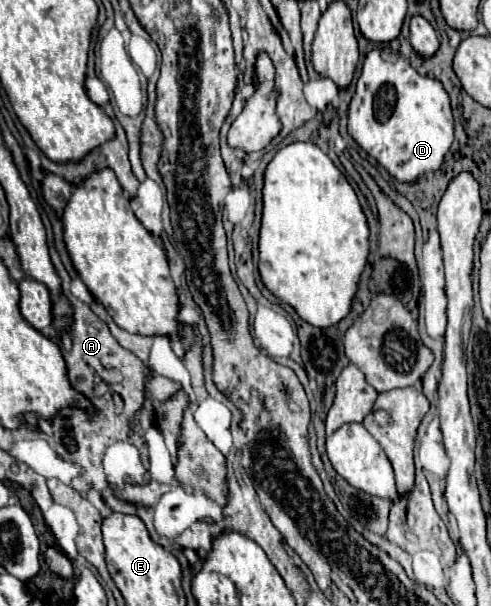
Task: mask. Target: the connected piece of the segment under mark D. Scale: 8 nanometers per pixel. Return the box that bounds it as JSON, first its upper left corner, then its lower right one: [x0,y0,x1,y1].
[347,48,453,182]

